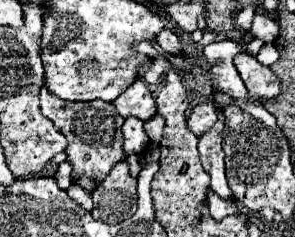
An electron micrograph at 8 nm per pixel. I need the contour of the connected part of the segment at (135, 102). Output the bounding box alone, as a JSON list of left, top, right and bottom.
[114,78,156,120]

